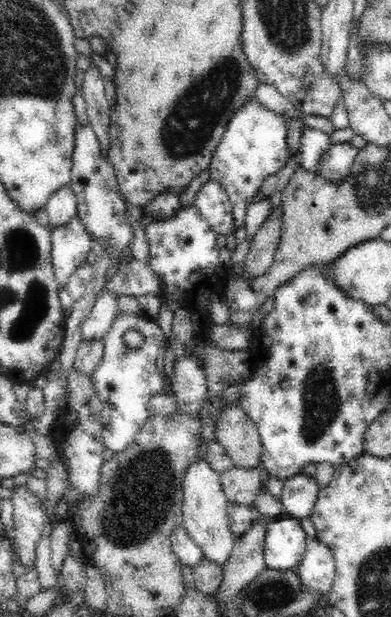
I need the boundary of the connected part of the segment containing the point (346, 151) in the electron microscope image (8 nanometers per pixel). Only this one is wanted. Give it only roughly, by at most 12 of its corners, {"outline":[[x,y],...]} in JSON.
{"outline":[[350,142],[321,153],[314,172],[338,183],[350,173],[359,149]]}

